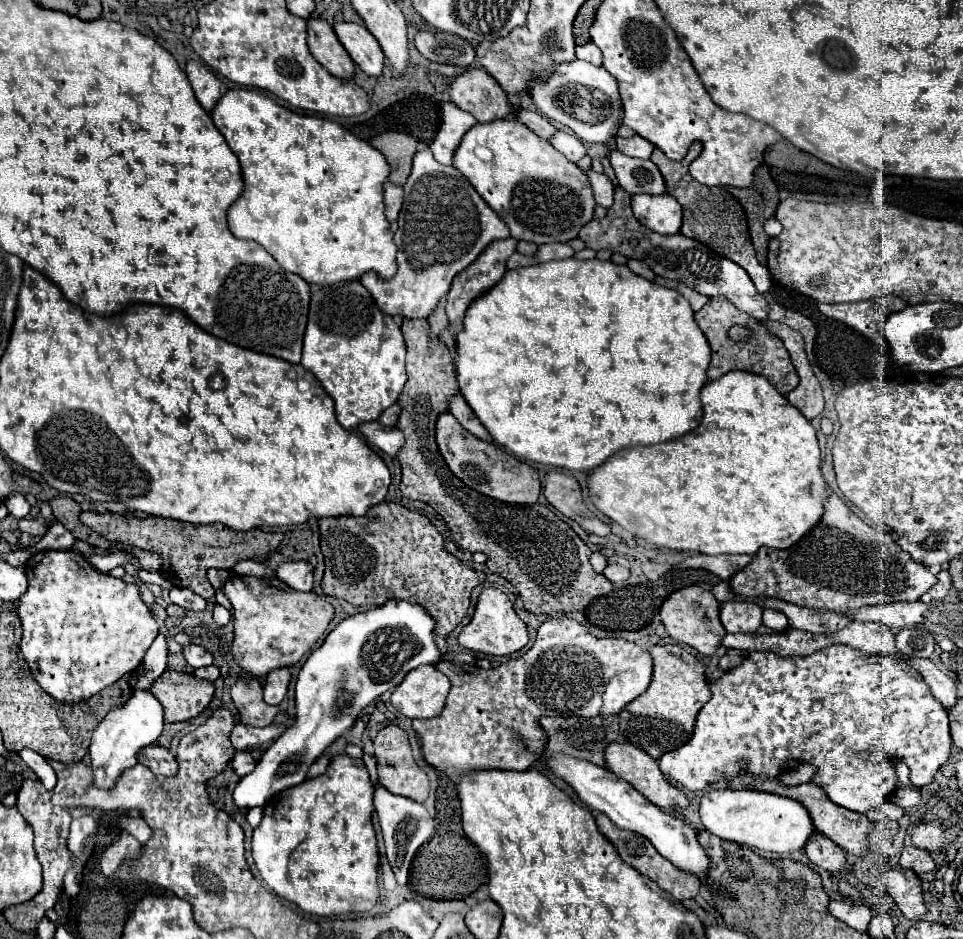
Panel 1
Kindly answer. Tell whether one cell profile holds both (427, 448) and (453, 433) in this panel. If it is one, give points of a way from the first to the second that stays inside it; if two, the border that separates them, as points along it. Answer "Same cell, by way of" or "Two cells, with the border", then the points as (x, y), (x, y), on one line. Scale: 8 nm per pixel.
Two cells, with the border (448, 410), (437, 419), (435, 427), (437, 447), (441, 457), (445, 460), (445, 465), (467, 487), (497, 500)

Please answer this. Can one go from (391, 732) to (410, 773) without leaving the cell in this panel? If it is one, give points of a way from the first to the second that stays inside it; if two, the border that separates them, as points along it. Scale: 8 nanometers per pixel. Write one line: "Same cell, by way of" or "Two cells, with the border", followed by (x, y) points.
Same cell, by way of (397, 754)

